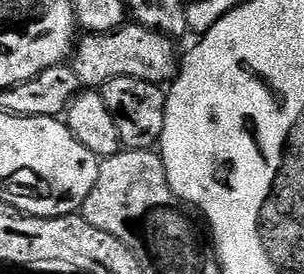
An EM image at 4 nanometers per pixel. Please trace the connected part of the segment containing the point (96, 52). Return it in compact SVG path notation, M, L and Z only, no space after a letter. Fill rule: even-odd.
M127 23L110 33L86 33L83 38L75 44L72 68L79 86L87 90L101 90L103 83L117 77L144 79L165 86L178 76L180 53L174 50L175 42L142 25Z

